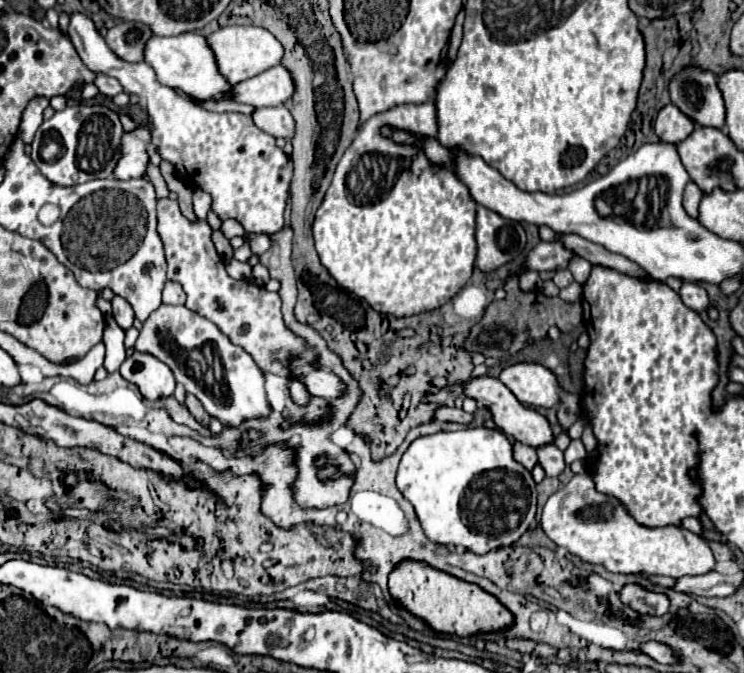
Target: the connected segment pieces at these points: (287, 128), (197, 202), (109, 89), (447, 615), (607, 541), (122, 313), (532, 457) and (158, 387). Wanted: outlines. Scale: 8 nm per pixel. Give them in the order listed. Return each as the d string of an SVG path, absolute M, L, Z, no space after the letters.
M284 106L274 108L254 108L252 112L254 124L274 138L288 138L294 134L294 120L290 120L290 112Z
M198 188L192 192L192 196L194 196L194 214L198 220L204 220L210 210L210 196L206 196L206 192L198 192Z
M96 74L96 78L94 78L94 86L96 86L102 94L106 94L106 96L110 96L110 98L122 92L120 82L118 82L116 78L106 76L106 74Z
M400 560L388 576L392 600L410 614L426 622L438 634L454 634L460 638L474 634L494 634L508 630L514 624L512 612L500 600L476 584L464 582L452 574L432 568L418 560Z
M588 472L576 474L560 492L548 498L540 516L540 526L556 546L566 548L588 564L600 564L608 572L680 578L706 574L716 566L712 550L702 536L686 528L642 528L618 500L596 492Z
M116 296L116 298L112 300L112 316L114 316L116 324L118 324L122 330L132 328L132 324L134 324L134 310L132 310L130 304L126 304L126 300L122 300L120 296Z
M514 442L512 444L512 454L514 454L514 460L520 462L526 470L532 470L534 464L538 462L538 456L536 456L536 450L532 446L524 446L524 444L518 444Z
M134 350L118 372L124 380L136 384L146 400L160 400L174 394L176 380L172 370L150 354Z

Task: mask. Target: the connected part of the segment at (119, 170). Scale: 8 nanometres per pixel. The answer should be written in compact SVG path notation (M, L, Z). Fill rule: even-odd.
M136 126L134 130L124 132L120 142L120 160L112 176L118 180L144 178L150 162L148 144L150 144L150 130L146 126Z

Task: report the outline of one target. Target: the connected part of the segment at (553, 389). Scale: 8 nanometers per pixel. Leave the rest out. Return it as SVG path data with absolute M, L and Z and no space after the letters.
M516 362L506 366L498 380L502 380L512 394L532 408L554 408L560 400L560 386L556 376L542 364Z

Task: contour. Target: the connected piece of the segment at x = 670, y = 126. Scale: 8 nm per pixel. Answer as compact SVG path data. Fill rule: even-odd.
M674 104L664 106L654 122L656 136L662 142L670 142L670 144L682 142L686 136L690 136L692 130L694 130L694 122L688 116L682 116L682 112L674 108Z

